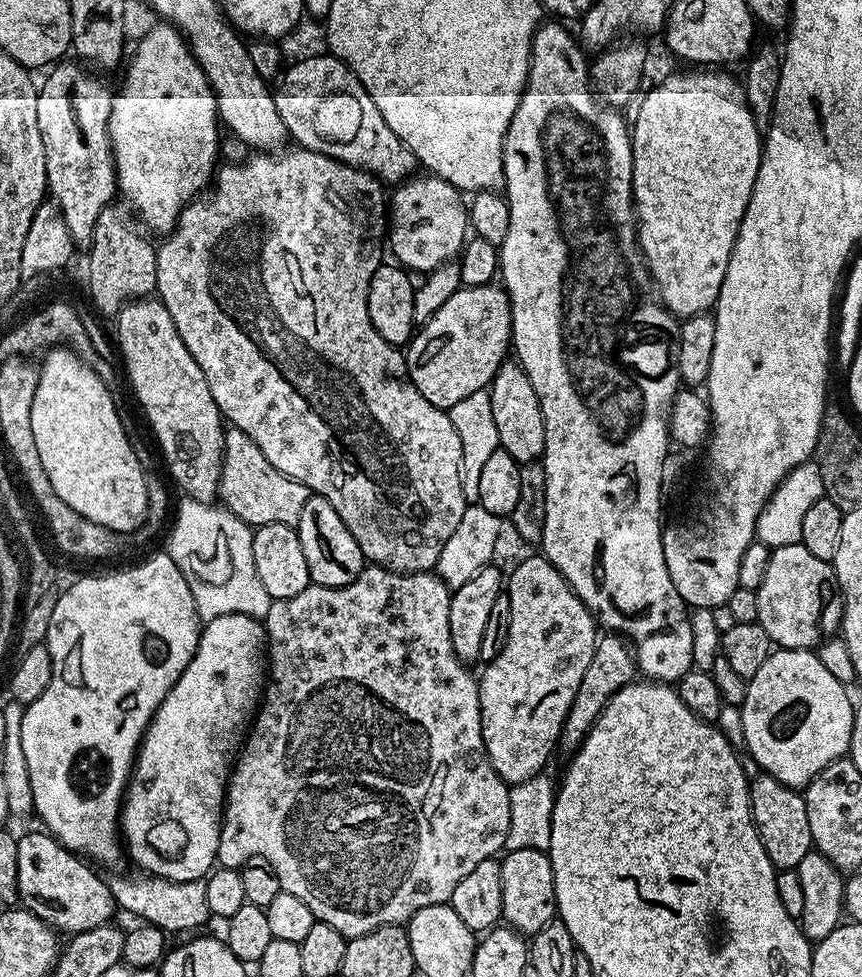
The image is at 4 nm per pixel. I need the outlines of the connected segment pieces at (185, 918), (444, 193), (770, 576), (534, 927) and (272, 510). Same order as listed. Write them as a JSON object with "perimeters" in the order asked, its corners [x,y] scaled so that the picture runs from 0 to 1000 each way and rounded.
{"perimeters":[[[[175,895],[164,896],[164,901],[157,901],[153,897],[129,897],[124,898],[125,910],[130,916],[130,920],[135,922],[135,928],[142,934],[150,933],[153,938],[159,938],[159,943],[168,946],[182,946],[193,956],[200,954],[218,954],[213,956],[223,956],[235,948],[240,942],[247,941],[244,931],[244,923],[239,923],[239,900],[231,901],[194,901],[187,897],[177,897]]],[[[479,179],[458,193],[452,201],[452,232],[448,246],[452,258],[461,262],[470,275],[499,279],[505,274],[532,263],[545,237],[539,206],[532,192],[517,186],[512,180]]],[[[930,556],[896,562],[884,600],[877,602],[877,611],[879,637],[901,664],[947,665],[956,656],[966,654],[976,646],[979,637],[979,611],[974,609],[974,601],[970,599],[970,582],[962,574],[940,567],[940,563],[935,563]]],[[[596,869],[584,877],[580,894],[582,895],[582,931],[584,945],[595,950],[609,960],[622,957],[629,948],[646,941],[645,912],[640,880],[635,871],[624,869]]],[[[266,437],[260,444],[260,476],[255,478],[254,511],[259,519],[289,538],[303,536],[342,537],[350,530],[350,518],[355,518],[358,503],[350,493],[318,481],[309,465],[281,444],[281,440]]]]}

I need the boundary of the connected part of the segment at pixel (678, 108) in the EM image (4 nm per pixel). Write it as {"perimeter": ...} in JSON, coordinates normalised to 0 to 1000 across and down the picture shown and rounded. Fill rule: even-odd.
{"perimeter":[[[798,72],[785,78],[775,78],[762,90],[756,90],[747,98],[742,112],[738,115],[738,124],[731,127],[733,136],[733,208],[738,215],[738,244],[742,248],[742,256],[747,259],[747,269],[756,280],[758,292],[770,312],[781,323],[792,325],[807,323],[811,319],[829,316],[831,306],[838,297],[838,289],[842,285],[842,272],[847,268],[847,260],[852,256],[852,248],[856,244],[856,235],[861,223],[865,219],[865,211],[870,207],[870,199],[875,194],[875,182],[879,182],[882,173],[882,157],[884,155],[884,134],[876,127],[875,117],[867,106],[864,87],[843,78],[840,72]]]}

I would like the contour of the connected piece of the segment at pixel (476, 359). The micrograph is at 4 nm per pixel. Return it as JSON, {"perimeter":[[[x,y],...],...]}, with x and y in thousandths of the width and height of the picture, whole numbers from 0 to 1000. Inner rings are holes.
{"perimeter":[[[574,290],[559,293],[536,293],[493,332],[488,333],[474,349],[470,359],[473,387],[487,403],[501,415],[521,420],[551,400],[565,398],[573,383],[586,372],[594,350],[594,314],[589,301]]]}

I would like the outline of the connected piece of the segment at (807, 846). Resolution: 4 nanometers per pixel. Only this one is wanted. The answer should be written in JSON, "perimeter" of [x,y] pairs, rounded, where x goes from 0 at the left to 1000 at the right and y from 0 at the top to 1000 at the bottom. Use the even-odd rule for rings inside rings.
{"perimeter":[[[890,792],[871,795],[868,819],[872,823],[872,839],[884,866],[901,890],[921,890],[937,872],[943,871],[940,837],[935,837],[935,821],[925,808],[903,800]]]}

